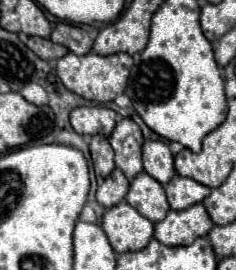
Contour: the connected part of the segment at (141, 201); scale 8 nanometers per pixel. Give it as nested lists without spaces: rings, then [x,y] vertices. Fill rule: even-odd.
[[[139,173],[131,181],[125,201],[129,205],[133,205],[143,217],[147,217],[153,223],[161,221],[169,211],[169,203],[167,203],[163,185],[147,173]]]

